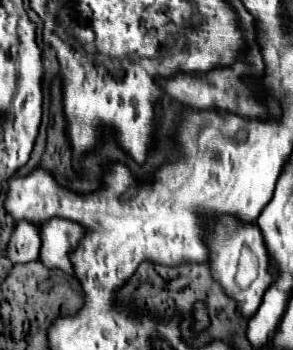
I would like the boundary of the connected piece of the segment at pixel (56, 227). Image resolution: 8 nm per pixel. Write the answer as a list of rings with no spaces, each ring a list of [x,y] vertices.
[[[51,219],[51,223],[45,223],[41,227],[41,249],[39,249],[39,261],[45,267],[59,269],[63,273],[71,275],[71,261],[69,251],[73,251],[83,239],[83,227],[71,221],[63,219]]]

